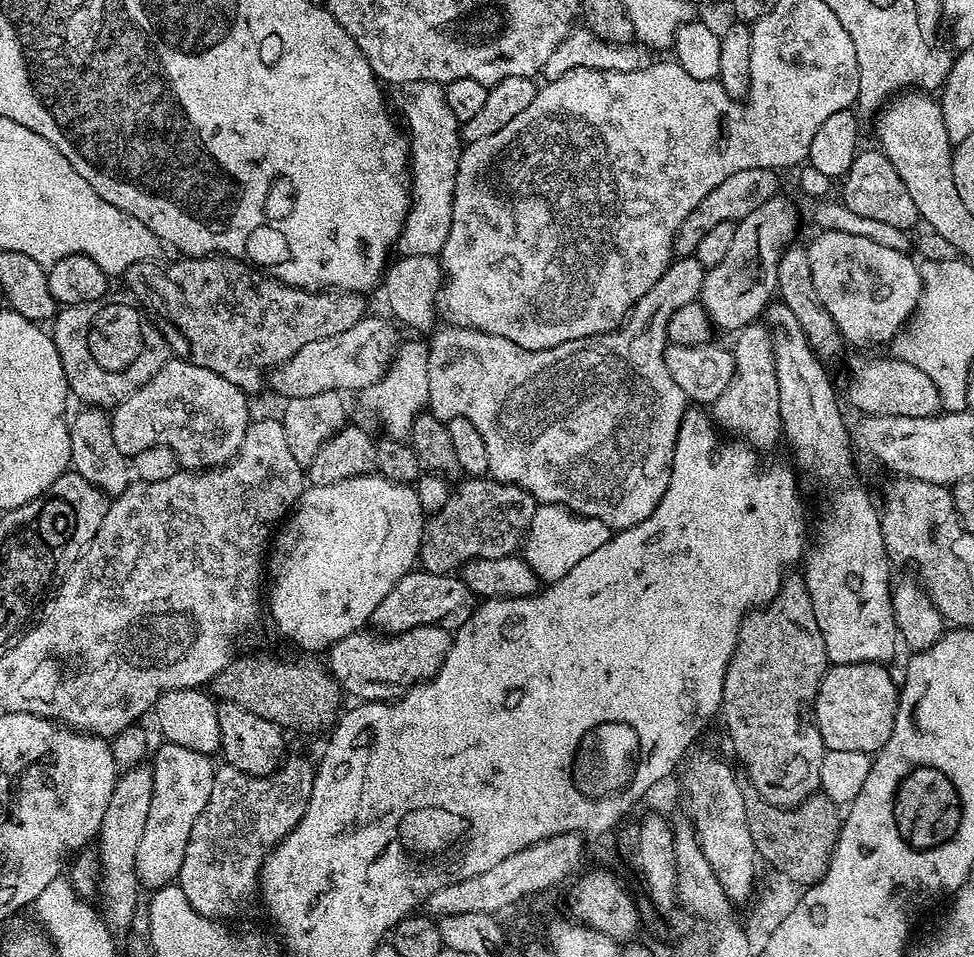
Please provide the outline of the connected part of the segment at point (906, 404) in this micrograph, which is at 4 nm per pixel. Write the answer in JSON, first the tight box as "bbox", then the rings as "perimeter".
{"bbox":[848,356,942,418],"perimeter":[[[876,356],[873,360],[853,362],[852,373],[848,376],[848,400],[857,408],[857,413],[866,416],[901,416],[902,418],[926,418],[937,415],[942,405],[934,382],[930,382],[930,378],[922,374],[922,370],[918,370],[916,366],[910,366],[908,362],[895,358],[887,359],[883,360],[882,357]]]}

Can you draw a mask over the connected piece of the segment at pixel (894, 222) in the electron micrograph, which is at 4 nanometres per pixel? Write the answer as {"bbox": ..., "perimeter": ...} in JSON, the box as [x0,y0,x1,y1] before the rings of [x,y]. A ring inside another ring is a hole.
{"bbox":[842,151,920,230],"perimeter":[[[861,151],[850,166],[847,176],[843,177],[844,196],[842,202],[859,217],[874,218],[875,221],[886,222],[887,225],[912,230],[920,219],[918,206],[914,206],[914,198],[910,198],[910,190],[906,190],[906,182],[898,178],[898,170],[894,170],[884,153]]]}

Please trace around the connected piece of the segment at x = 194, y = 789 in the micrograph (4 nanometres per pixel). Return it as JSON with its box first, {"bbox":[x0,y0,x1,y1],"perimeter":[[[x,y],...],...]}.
{"bbox":[136,743,217,889],"perimeter":[[[161,743],[156,757],[150,761],[154,778],[154,802],[150,802],[150,815],[146,817],[146,830],[142,842],[138,842],[136,878],[145,889],[165,888],[179,877],[182,858],[186,854],[186,842],[190,842],[190,830],[206,802],[210,802],[210,790],[214,790],[214,774],[217,765],[212,756],[186,746]]]}

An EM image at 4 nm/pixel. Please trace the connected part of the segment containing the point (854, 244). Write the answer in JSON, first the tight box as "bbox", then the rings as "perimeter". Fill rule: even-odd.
{"bbox":[807,231,922,348],"perimeter":[[[827,231],[816,235],[818,236],[813,238],[812,244],[807,245],[810,274],[818,289],[818,298],[826,310],[830,310],[830,318],[834,318],[840,335],[849,345],[857,344],[860,348],[868,348],[871,344],[891,345],[892,339],[911,321],[912,313],[920,301],[922,282],[917,261],[906,260],[910,258],[906,258],[905,253],[857,235]]]}

